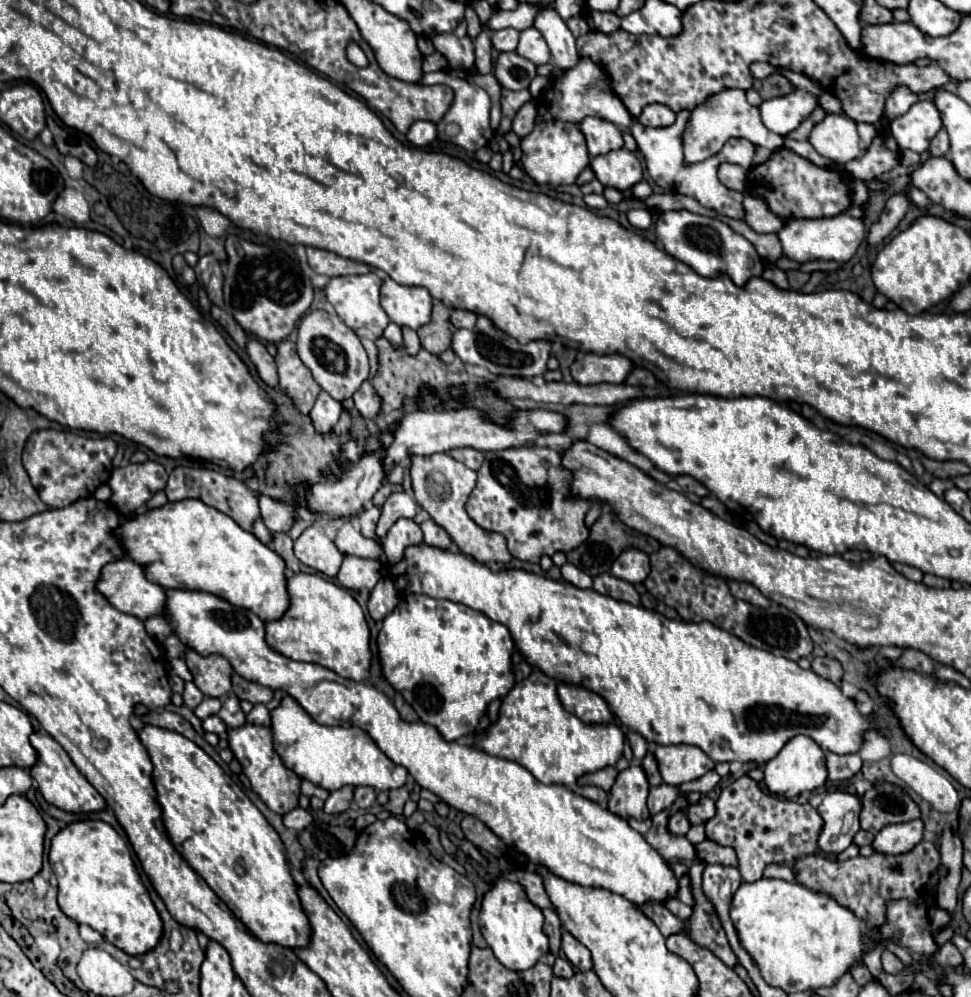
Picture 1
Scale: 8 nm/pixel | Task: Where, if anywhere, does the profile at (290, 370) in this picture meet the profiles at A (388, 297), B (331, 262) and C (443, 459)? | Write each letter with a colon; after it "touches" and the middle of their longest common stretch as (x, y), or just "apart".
A: apart
B: apart
C: apart

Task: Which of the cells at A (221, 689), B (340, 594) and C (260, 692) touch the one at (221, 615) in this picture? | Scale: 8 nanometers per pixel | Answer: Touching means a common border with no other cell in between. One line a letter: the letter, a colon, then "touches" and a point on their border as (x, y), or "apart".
A: touches (213, 654)
B: touches (306, 661)
C: touches (253, 681)

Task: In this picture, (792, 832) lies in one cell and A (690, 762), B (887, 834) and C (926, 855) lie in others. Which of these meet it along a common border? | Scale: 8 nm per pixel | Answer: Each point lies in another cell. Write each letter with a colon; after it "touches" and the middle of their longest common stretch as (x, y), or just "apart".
A: apart
B: apart
C: touches (806, 855)

